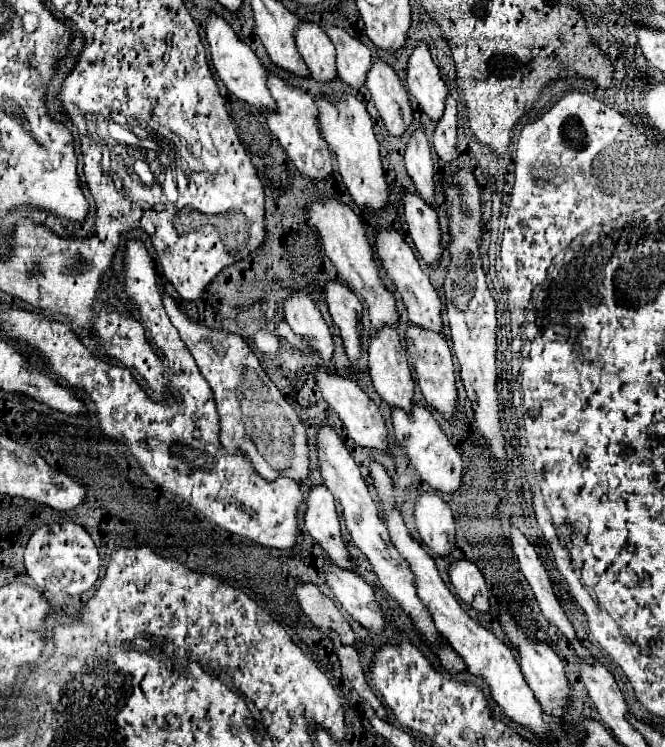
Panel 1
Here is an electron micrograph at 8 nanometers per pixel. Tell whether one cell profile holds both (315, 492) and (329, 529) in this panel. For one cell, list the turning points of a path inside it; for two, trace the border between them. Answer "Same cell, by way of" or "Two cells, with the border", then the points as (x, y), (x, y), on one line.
Same cell, by way of (324, 511)

